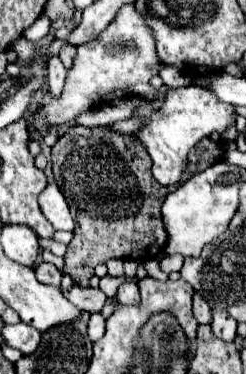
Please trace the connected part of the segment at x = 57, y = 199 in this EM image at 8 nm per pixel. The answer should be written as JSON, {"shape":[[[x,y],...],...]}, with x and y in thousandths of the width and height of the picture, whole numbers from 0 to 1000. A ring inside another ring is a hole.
{"shape":[[[199,489],[167,521],[159,521],[159,553],[175,564],[175,575],[191,580],[191,591],[248,618],[297,618],[305,607],[305,586],[280,564],[272,537],[256,532],[256,516],[240,511],[240,500],[224,489]]]}

